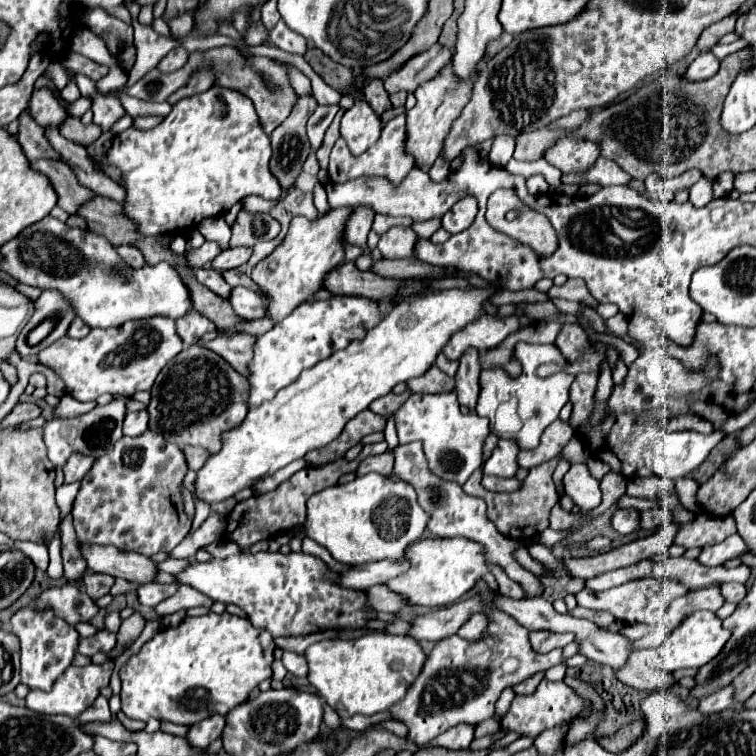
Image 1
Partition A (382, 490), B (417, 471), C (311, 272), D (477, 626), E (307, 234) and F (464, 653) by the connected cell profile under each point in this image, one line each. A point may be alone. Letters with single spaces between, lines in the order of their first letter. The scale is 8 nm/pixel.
A
B
C E
D
F

